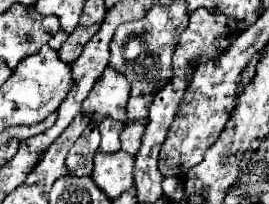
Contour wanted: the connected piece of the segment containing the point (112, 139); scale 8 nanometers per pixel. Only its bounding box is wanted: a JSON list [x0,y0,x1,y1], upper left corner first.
[98,119,124,153]

